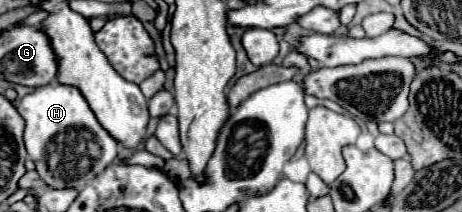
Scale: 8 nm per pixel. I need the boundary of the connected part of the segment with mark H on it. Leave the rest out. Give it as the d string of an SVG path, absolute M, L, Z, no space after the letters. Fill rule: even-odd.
M52 82L24 96L16 108L26 122L24 142L28 156L34 160L36 172L48 188L82 190L84 184L88 184L116 160L118 142L100 126L78 88ZM56 134L62 136L62 154L48 154L48 144L52 142L50 138Z

